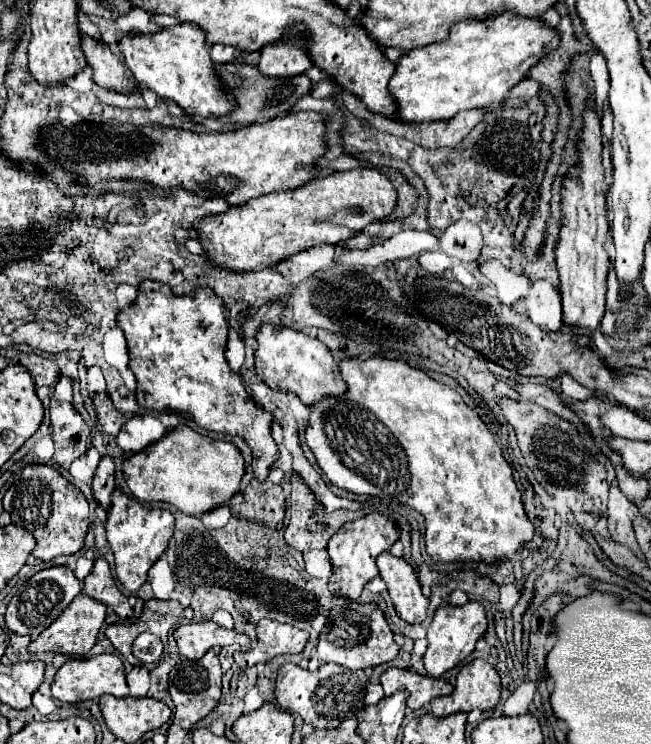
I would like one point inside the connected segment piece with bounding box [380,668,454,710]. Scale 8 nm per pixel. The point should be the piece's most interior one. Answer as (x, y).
(419, 689)

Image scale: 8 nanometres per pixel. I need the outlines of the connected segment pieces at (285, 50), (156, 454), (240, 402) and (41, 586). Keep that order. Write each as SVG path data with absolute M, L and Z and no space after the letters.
M290 36L290 40L282 40L282 44L274 44L274 48L264 48L258 70L268 78L290 78L304 74L310 68L310 60L306 60L306 52L298 48L302 40L298 36Z
M182 424L174 430L170 430L162 440L158 440L158 444L152 444L150 448L128 458L124 462L124 476L130 486L130 492L138 500L142 500L142 502L168 502L186 514L202 516L202 514L210 512L212 508L228 504L232 500L232 496L242 492L240 482L244 476L244 458L232 442L214 440L214 438L204 436L204 434Z
M140 282L132 306L122 308L116 316L128 342L128 364L136 376L138 404L152 412L176 412L210 432L242 436L252 450L254 478L264 482L278 454L270 436L272 414L256 406L224 358L228 326L222 300L210 288L174 296L168 284L156 292L152 292L152 284L162 282Z
M54 566L40 570L34 574L30 580L26 580L18 592L12 596L8 610L4 614L8 630L14 634L28 634L28 636L38 636L42 630L46 630L60 614L62 610L80 594L80 582L76 580L74 572L66 566Z

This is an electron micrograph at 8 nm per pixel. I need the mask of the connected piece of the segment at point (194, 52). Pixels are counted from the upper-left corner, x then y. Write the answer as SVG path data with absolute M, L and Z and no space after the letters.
M176 24L152 36L124 36L118 46L136 82L154 90L160 98L176 102L188 118L220 118L236 108L236 100L224 92L216 76L202 30L194 24Z

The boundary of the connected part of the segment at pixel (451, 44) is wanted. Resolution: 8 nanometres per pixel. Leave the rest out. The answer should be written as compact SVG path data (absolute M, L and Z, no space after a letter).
M502 12L486 20L464 20L454 24L450 38L444 42L428 44L406 52L390 80L390 94L398 102L398 118L402 122L438 122L454 118L462 110L500 106L508 92L524 78L528 78L530 68L536 66L544 56L552 54L560 46L560 34L550 28L540 18L524 18L514 12Z

